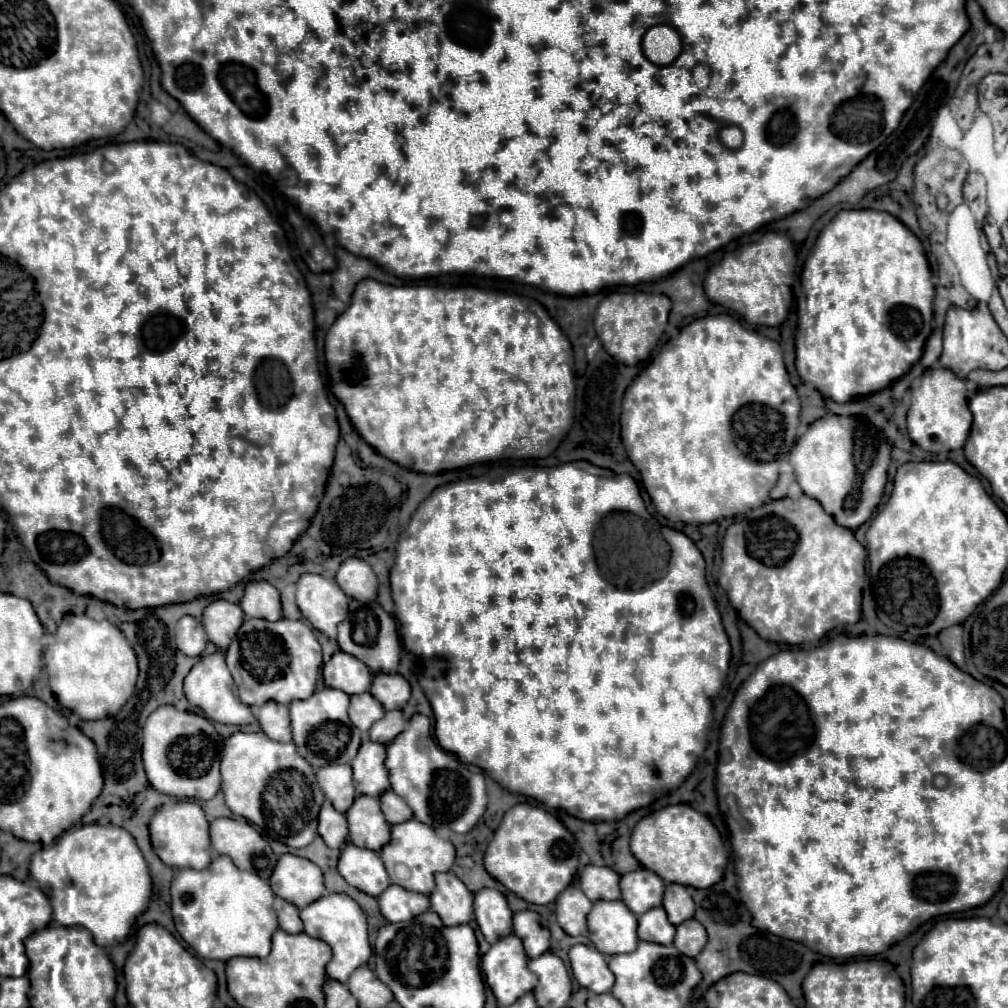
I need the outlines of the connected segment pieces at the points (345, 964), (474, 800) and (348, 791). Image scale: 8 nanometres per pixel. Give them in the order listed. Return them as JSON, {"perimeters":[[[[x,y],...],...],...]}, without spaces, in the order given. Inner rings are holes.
{"perimeters":[[[[327,894],[307,908],[301,910],[301,920],[305,924],[305,932],[313,938],[319,938],[327,942],[333,950],[333,958],[327,964],[327,976],[339,982],[347,982],[351,972],[365,964],[371,956],[371,946],[367,938],[367,920],[363,910],[355,900],[351,900],[347,894]]],[[[415,714],[411,718],[409,728],[403,732],[403,736],[397,736],[387,746],[385,764],[391,772],[393,792],[409,804],[419,822],[429,824],[433,828],[445,824],[453,832],[463,834],[469,832],[485,814],[487,792],[483,774],[469,772],[465,764],[457,760],[455,754],[443,750],[437,744],[431,720],[427,716]]],[[[327,764],[327,768],[317,770],[319,786],[323,794],[331,800],[335,810],[347,812],[355,800],[353,788],[353,772],[349,764]]]]}

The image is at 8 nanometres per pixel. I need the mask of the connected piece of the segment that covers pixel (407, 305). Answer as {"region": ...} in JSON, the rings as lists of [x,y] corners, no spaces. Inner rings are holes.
{"region":[[[361,280],[353,292],[353,300],[349,304],[349,308],[335,320],[335,324],[329,328],[327,336],[325,336],[325,360],[327,360],[327,370],[329,370],[329,380],[331,380],[331,390],[333,394],[343,402],[345,406],[345,412],[347,416],[351,418],[355,430],[359,432],[359,436],[371,444],[381,456],[405,466],[405,468],[411,468],[413,472],[423,472],[423,474],[437,474],[437,472],[443,472],[443,470],[453,470],[453,468],[465,468],[465,466],[471,466],[471,464],[481,464],[481,462],[489,462],[489,460],[499,460],[499,458],[547,458],[549,454],[555,452],[555,448],[559,446],[559,442],[565,438],[565,434],[569,432],[571,424],[573,424],[572,413],[572,398],[575,394],[575,374],[571,370],[573,366],[573,348],[571,348],[571,342],[563,338],[561,330],[559,330],[558,324],[547,314],[544,307],[536,301],[536,314],[531,310],[529,306],[529,300],[523,298],[523,296],[517,296],[515,294],[503,294],[503,292],[495,292],[495,290],[483,290],[483,288],[473,286],[463,287],[451,287],[451,288],[439,288],[439,286],[389,286],[389,284],[381,284],[377,280]]]}

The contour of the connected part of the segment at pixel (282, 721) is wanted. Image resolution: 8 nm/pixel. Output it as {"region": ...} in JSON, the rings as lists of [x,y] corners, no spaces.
{"region":[[[269,700],[257,710],[257,722],[261,730],[277,742],[291,742],[291,726],[289,726],[289,708]]]}

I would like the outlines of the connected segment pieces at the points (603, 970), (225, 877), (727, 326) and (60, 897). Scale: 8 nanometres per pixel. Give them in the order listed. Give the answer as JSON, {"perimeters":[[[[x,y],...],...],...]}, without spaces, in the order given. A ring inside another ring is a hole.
{"perimeters":[[[[575,944],[569,950],[569,962],[571,962],[571,970],[575,980],[597,994],[609,992],[615,984],[615,976],[607,966],[605,956],[587,944]]],[[[217,856],[205,870],[193,870],[193,868],[179,870],[171,882],[171,910],[173,910],[175,928],[181,934],[181,938],[197,952],[199,958],[225,960],[225,962],[235,956],[265,958],[271,950],[271,936],[277,930],[273,900],[275,894],[271,886],[263,878],[239,870],[229,856]],[[183,894],[191,894],[193,898],[185,902]]],[[[719,314],[699,318],[699,320],[695,320],[695,322],[691,322],[691,324],[682,328],[676,338],[669,340],[661,348],[661,352],[657,356],[659,358],[653,358],[653,362],[625,390],[625,396],[623,396],[623,412],[621,412],[621,440],[625,444],[625,450],[629,454],[629,460],[635,464],[635,468],[641,474],[641,482],[643,482],[645,490],[649,492],[649,496],[651,496],[653,506],[657,508],[657,512],[661,516],[673,520],[673,522],[709,524],[709,522],[719,522],[723,518],[739,516],[745,510],[759,508],[761,504],[765,504],[767,498],[769,498],[769,490],[777,482],[777,468],[779,468],[779,462],[777,460],[779,458],[785,458],[785,454],[789,454],[789,450],[793,448],[797,426],[799,426],[799,396],[797,396],[797,390],[791,384],[789,374],[785,370],[781,346],[775,340],[769,340],[769,338],[761,335],[756,330],[745,328],[733,316]],[[759,462],[773,462],[773,470],[767,464],[759,464]]],[[[80,823],[66,830],[53,846],[31,856],[31,878],[49,898],[53,918],[61,926],[87,928],[99,946],[123,942],[153,896],[149,866],[135,838],[113,824]]]]}

